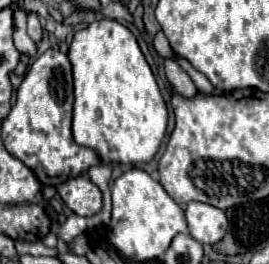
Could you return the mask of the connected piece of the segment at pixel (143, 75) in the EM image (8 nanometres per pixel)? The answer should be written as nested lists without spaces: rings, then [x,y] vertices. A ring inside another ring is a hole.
[[[94,21],[74,35],[68,57],[73,75],[74,141],[96,151],[102,165],[152,161],[166,135],[168,109],[136,37],[118,21]]]

